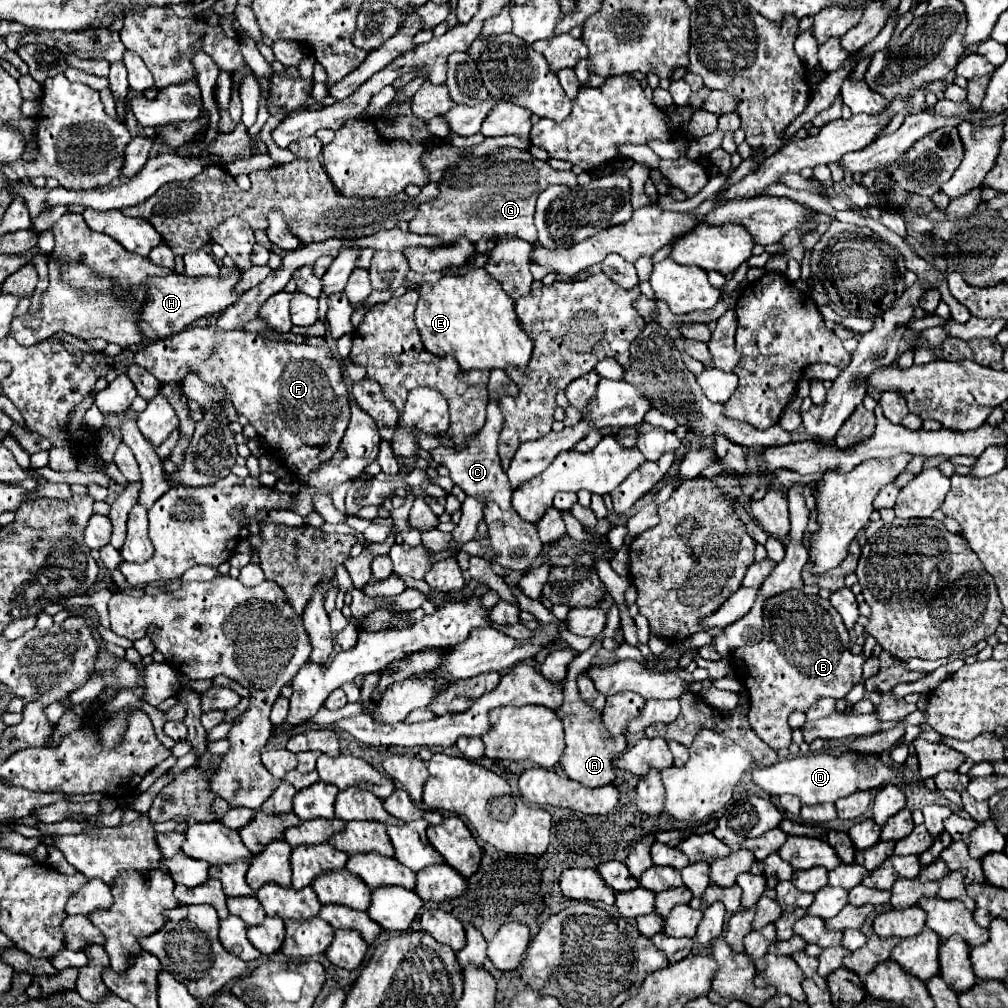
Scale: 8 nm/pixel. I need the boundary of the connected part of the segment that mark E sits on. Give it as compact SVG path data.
M485 268L467 270L461 276L443 276L439 282L423 282L419 288L419 302L415 310L415 324L419 328L421 340L425 348L437 356L453 356L463 372L469 370L505 370L509 364L519 366L521 370L527 366L531 358L533 340L521 330L515 316L515 302L503 292L501 284Z

